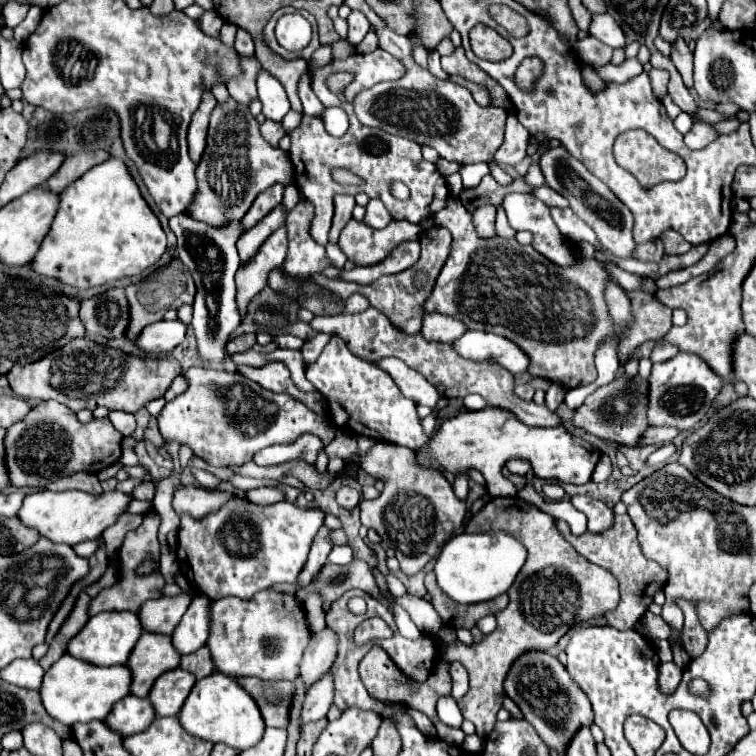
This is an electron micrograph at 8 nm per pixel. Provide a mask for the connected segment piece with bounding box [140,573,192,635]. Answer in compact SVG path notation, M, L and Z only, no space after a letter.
M176 573L176 583L180 585L180 595L176 597L160 597L160 599L150 599L140 607L140 621L146 631L152 633L164 633L170 635L176 625L180 623L182 615L186 613L190 605L190 583L182 573Z

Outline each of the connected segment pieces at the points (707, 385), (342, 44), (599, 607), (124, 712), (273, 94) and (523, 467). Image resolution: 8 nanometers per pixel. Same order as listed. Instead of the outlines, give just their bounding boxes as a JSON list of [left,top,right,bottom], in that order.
[[648,351,724,431],[332,39,356,59],[440,497,618,737],[106,695,156,735],[258,69,290,123],[506,459,530,475]]

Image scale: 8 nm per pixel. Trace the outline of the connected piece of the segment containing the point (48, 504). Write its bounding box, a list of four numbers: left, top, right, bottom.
[18,491,134,545]

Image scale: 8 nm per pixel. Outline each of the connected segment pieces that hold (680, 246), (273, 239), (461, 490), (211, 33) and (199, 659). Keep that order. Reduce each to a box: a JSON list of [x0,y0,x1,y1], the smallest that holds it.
[[660,231,692,255],[236,229,288,317],[452,475,468,499],[198,11,224,37],[182,647,214,679]]

